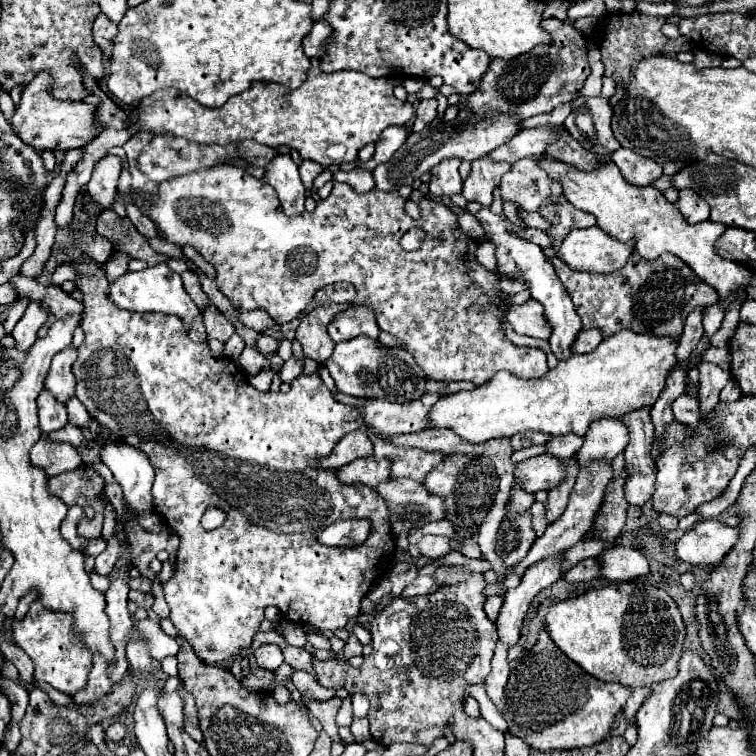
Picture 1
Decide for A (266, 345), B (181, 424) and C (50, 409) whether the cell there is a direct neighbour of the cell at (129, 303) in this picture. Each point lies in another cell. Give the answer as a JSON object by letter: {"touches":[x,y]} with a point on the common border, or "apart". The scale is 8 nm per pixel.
{"A":"apart","B":{"touches":[154,312]},"C":"apart"}

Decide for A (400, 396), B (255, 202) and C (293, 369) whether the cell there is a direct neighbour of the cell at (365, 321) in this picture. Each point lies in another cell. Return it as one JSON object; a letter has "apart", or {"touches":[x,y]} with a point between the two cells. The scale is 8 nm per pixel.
{"A":{"touches":[357,336]},"B":{"touches":[373,313]},"C":"apart"}

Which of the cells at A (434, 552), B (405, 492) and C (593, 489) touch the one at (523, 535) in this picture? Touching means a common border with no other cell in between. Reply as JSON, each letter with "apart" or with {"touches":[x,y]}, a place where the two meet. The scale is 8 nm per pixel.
{"A":"apart","B":"apart","C":{"touches":[526,553]}}

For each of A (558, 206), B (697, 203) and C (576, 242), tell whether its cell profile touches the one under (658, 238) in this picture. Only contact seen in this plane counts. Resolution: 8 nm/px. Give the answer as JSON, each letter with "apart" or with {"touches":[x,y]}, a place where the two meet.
{"A":{"touches":[579,208]},"B":{"touches":[686,219]},"C":{"touches":[616,238]}}

